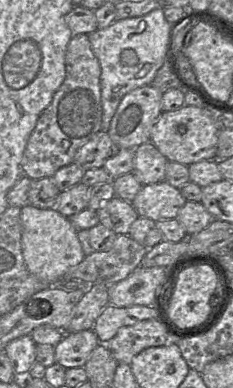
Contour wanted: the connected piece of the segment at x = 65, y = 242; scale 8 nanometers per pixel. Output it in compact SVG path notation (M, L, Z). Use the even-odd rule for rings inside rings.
M32 205L21 208L22 254L28 273L43 283L61 283L63 275L82 262L85 254L78 238L78 230L71 220L56 208L40 209Z

